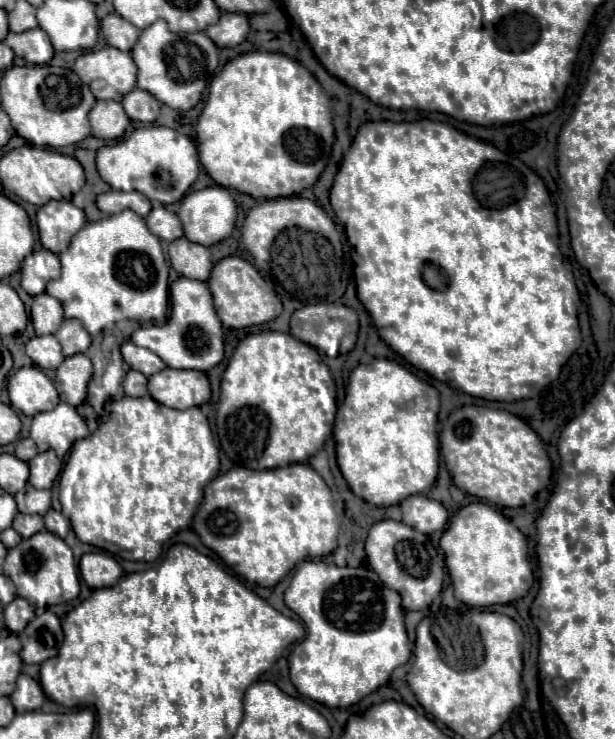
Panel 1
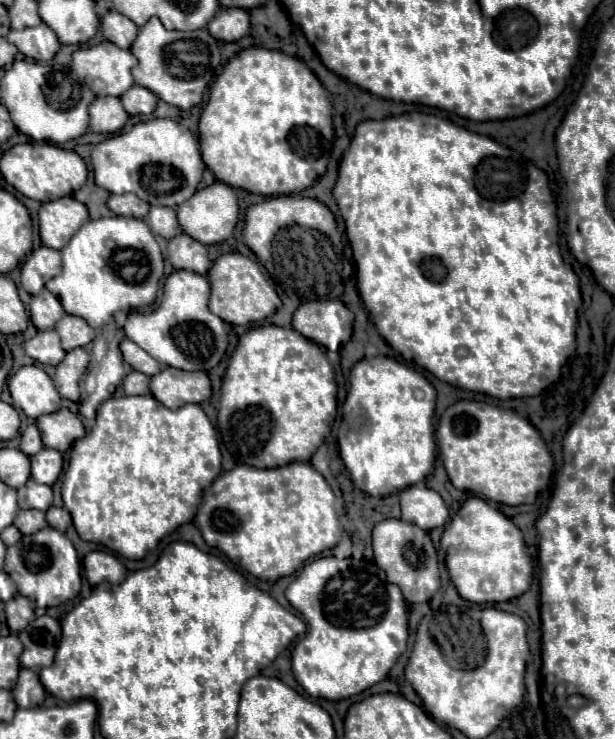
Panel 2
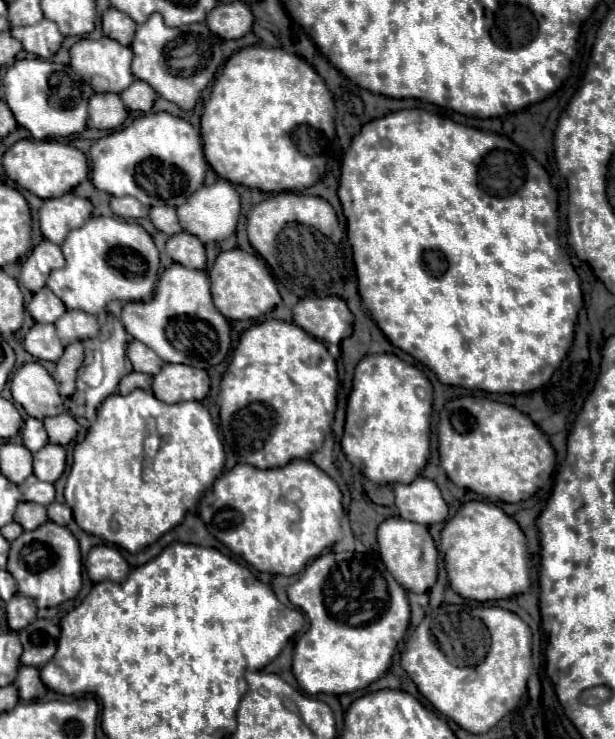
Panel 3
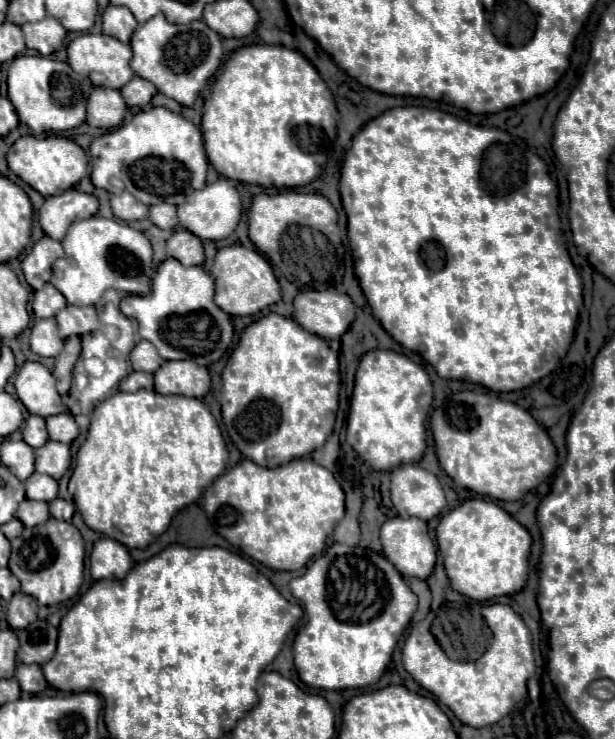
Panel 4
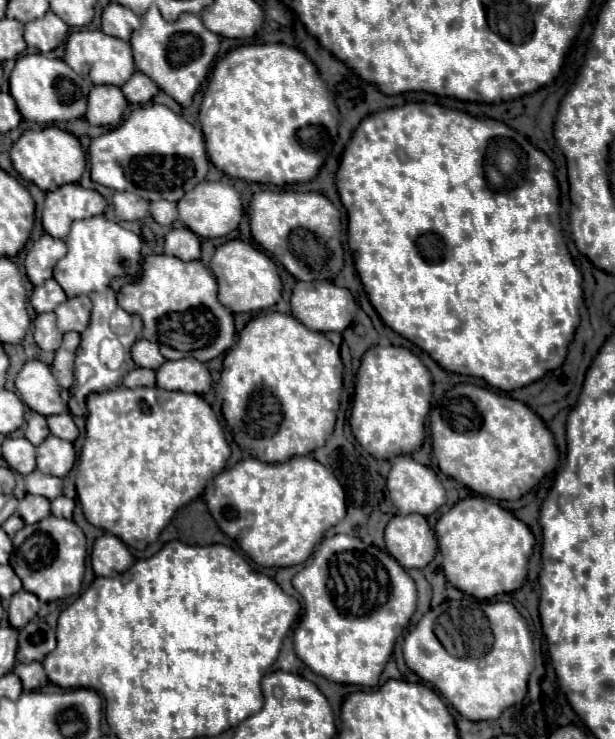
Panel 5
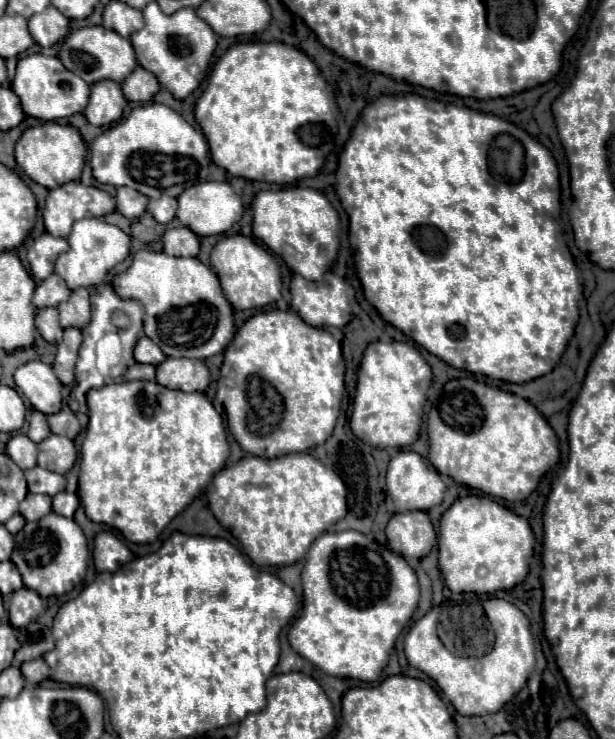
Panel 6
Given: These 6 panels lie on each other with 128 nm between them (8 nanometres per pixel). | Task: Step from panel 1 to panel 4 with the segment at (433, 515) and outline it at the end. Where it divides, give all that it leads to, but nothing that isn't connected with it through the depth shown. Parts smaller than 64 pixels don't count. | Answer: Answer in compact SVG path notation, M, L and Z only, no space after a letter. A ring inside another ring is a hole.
M404 464L392 470L390 476L392 504L400 518L416 516L422 520L432 520L444 510L444 490L432 472L416 464Z

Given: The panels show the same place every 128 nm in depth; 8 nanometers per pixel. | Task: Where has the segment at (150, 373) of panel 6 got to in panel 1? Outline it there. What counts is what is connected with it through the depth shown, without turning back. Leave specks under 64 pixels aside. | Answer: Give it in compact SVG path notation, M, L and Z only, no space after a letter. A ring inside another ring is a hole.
M128 370L122 386L124 386L126 396L146 396L148 394L148 378L136 370Z

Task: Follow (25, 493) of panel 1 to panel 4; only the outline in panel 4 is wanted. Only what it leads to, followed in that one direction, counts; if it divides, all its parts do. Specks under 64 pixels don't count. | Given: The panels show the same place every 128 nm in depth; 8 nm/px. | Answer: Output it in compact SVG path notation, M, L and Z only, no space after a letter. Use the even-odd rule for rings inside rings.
M34 472L26 482L26 498L30 500L44 500L44 502L52 502L58 494L58 482L52 480L50 476L42 476L38 472Z

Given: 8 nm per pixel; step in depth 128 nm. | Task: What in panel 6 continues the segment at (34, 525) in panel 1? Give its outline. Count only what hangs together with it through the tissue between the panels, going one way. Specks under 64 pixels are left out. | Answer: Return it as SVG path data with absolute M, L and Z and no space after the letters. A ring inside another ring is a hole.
M28 494L22 502L20 502L20 514L32 522L32 520L40 520L44 518L48 512L52 512L52 498L44 496L44 494Z

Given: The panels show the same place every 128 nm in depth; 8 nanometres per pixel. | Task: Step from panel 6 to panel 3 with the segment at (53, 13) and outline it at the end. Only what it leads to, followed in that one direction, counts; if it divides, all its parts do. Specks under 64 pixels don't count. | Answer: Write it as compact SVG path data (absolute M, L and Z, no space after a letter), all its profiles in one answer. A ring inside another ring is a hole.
M46 18L38 24L34 24L34 26L12 28L10 34L16 40L22 42L26 52L32 52L32 54L36 54L38 58L44 58L44 60L50 60L58 52L60 44L64 40L58 26L52 20L46 20Z

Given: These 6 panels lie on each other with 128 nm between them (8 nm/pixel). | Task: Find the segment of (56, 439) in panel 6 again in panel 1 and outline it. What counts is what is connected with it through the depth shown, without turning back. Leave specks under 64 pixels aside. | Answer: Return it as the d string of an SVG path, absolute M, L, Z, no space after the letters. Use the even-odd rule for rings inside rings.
M48 450L48 452L42 452L42 454L36 454L30 462L30 484L34 488L52 488L56 476L60 474L60 468L62 468L62 462L60 458L56 456L56 452Z

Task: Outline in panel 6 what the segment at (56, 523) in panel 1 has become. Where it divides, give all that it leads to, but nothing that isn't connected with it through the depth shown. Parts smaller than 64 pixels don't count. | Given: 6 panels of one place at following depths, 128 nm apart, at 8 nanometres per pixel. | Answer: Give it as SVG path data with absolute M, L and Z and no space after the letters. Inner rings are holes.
M60 492L60 494L56 494L56 496L52 498L52 510L54 510L56 514L66 516L66 518L72 518L78 506L80 506L80 502L78 502L78 496L76 496L76 494Z

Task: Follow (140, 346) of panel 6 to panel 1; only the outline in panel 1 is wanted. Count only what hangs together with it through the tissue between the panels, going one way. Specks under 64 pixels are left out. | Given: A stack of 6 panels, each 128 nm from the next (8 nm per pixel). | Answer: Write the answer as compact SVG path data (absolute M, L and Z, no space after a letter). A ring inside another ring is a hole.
M124 342L122 344L122 356L124 356L124 362L132 368L132 370L138 370L142 372L144 376L152 376L160 370L166 368L166 364L150 350L146 348L140 348L132 342Z

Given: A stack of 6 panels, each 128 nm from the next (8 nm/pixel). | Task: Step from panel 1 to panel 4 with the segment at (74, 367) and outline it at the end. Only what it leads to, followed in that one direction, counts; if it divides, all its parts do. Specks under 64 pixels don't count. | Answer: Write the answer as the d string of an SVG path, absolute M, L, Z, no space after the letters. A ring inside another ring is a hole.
M70 336L64 344L64 350L56 358L56 366L54 366L54 372L52 372L54 378L58 380L56 388L58 388L60 394L66 394L70 390L72 370L74 370L74 364L78 362L78 356L80 356L80 338Z

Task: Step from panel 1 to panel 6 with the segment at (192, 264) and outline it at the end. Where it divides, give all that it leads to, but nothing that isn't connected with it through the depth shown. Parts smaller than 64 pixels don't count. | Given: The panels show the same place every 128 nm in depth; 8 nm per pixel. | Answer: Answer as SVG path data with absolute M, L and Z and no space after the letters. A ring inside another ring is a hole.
M170 228L164 232L164 252L168 256L198 256L200 240L190 228Z

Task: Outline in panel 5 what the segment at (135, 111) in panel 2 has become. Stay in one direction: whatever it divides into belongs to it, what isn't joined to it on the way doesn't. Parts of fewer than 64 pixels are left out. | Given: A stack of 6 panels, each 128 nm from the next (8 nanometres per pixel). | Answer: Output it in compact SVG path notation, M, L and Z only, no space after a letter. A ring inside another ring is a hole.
M134 72L132 78L128 80L128 84L122 86L122 92L124 92L126 100L132 104L146 104L158 94L158 86L142 72Z

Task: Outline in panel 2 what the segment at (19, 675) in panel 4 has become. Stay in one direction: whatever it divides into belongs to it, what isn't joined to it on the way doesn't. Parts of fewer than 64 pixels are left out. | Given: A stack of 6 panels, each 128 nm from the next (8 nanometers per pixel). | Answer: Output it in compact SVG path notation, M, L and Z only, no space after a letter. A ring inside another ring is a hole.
M22 668L16 688L12 690L14 700L20 708L32 708L32 706L40 706L46 698L46 690L38 678L38 674L30 668Z

